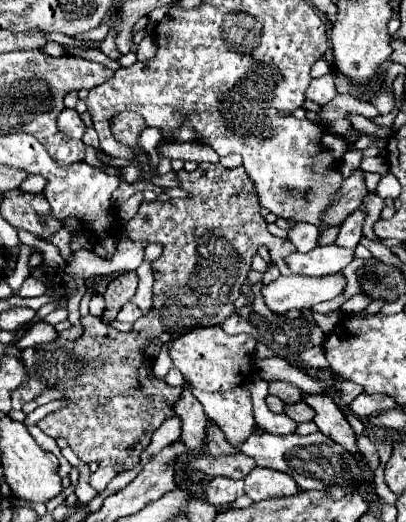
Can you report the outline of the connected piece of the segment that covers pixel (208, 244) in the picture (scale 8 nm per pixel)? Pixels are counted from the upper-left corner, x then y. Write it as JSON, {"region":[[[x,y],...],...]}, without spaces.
{"region":[[[200,163],[198,169],[192,173],[184,169],[178,171],[178,181],[178,187],[188,191],[186,199],[170,199],[166,203],[144,201],[138,213],[126,223],[126,231],[132,241],[158,243],[164,249],[162,255],[152,263],[154,299],[150,313],[140,317],[130,333],[120,333],[112,325],[106,327],[98,317],[86,315],[82,317],[84,333],[76,341],[56,339],[50,345],[36,345],[22,351],[22,361],[30,377],[42,379],[42,383],[46,383],[48,387],[68,389],[68,405],[56,413],[46,415],[38,423],[38,427],[54,439],[64,437],[72,451],[78,455],[78,459],[84,463],[94,461],[100,467],[124,465],[124,469],[132,469],[138,463],[140,453],[148,447],[152,431],[160,427],[164,419],[174,415],[174,403],[180,397],[182,389],[168,387],[164,379],[154,377],[152,361],[144,355],[144,345],[150,339],[158,337],[162,343],[168,343],[170,339],[176,339],[192,327],[218,325],[226,317],[230,317],[234,311],[234,301],[240,297],[240,289],[248,277],[252,257],[262,245],[269,249],[271,260],[277,265],[281,275],[292,275],[286,265],[286,257],[292,255],[296,247],[288,239],[268,233],[266,221],[260,215],[258,199],[254,195],[254,185],[250,183],[242,167],[224,169],[220,163]]]}

